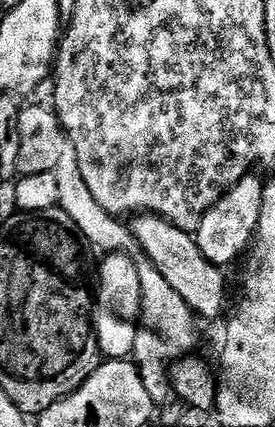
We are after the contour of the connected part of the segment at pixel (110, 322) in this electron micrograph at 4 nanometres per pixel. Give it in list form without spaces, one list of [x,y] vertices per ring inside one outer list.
[[[127,252],[109,253],[98,265],[98,300],[94,305],[94,324],[100,352],[108,359],[128,359],[134,351],[134,339],[140,319],[139,264],[128,258]]]

